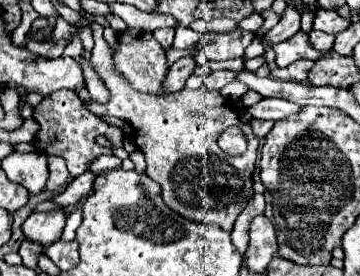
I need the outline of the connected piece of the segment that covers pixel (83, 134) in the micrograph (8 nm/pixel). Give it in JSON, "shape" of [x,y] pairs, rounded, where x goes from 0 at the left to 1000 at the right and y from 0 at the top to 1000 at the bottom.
{"shape":[[[158,326],[158,333],[125,348],[114,362],[114,377],[97,391],[92,428],[114,449],[114,471],[97,493],[97,507],[92,507],[97,536],[108,551],[119,551],[119,558],[158,558],[158,565],[181,572],[192,630],[203,645],[214,630],[231,630],[242,616],[247,587],[258,587],[269,565],[308,558],[303,536],[286,536],[286,529],[264,522],[264,493],[269,486],[292,486],[319,536],[342,529],[336,464],[297,449],[292,435],[281,435],[264,413],[247,413],[247,399],[236,399],[236,384],[231,384],[231,362],[203,326]]]}

